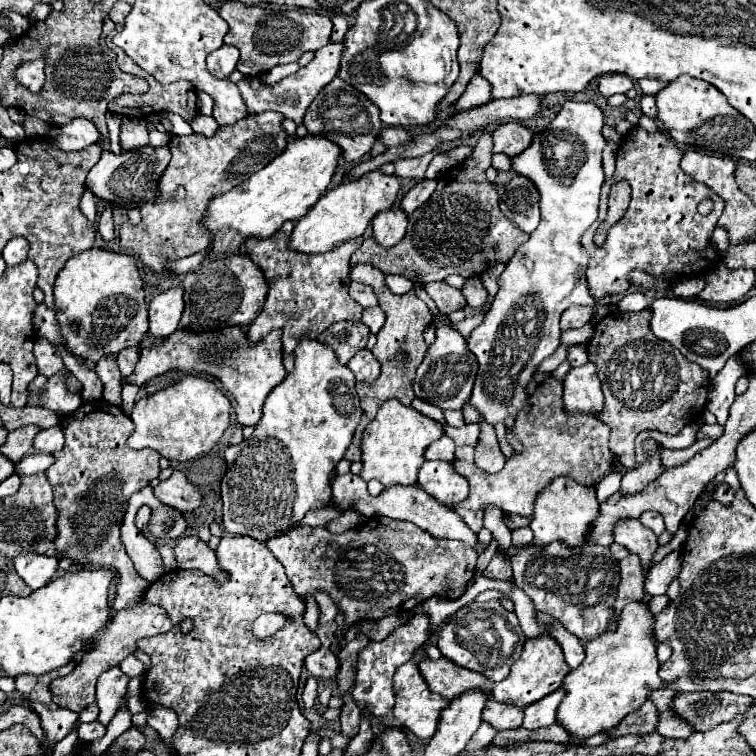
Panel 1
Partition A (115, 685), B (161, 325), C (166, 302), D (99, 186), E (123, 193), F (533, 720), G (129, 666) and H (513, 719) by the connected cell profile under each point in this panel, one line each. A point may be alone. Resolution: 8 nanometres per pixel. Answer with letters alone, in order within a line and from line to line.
A
B C
D E
F
G
H

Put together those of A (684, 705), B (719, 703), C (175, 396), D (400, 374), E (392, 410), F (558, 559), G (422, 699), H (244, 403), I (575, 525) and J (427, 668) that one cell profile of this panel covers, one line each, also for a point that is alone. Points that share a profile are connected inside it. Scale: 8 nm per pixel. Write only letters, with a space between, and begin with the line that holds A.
A B
C
D
E
F
G
H
I
J

